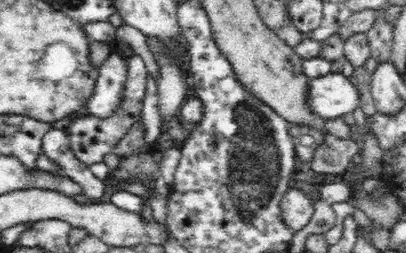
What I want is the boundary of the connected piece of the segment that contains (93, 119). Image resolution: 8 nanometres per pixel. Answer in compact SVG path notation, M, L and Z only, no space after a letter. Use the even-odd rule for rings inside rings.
M132 54L128 59L127 71L128 77L124 84L123 93L121 93L121 103L117 109L113 109L113 115L109 115L107 119L101 119L96 115L82 116L71 122L68 128L72 152L85 165L91 166L93 163L101 163L103 157L112 152L117 142L140 119L140 111L142 110L149 77L142 57Z

